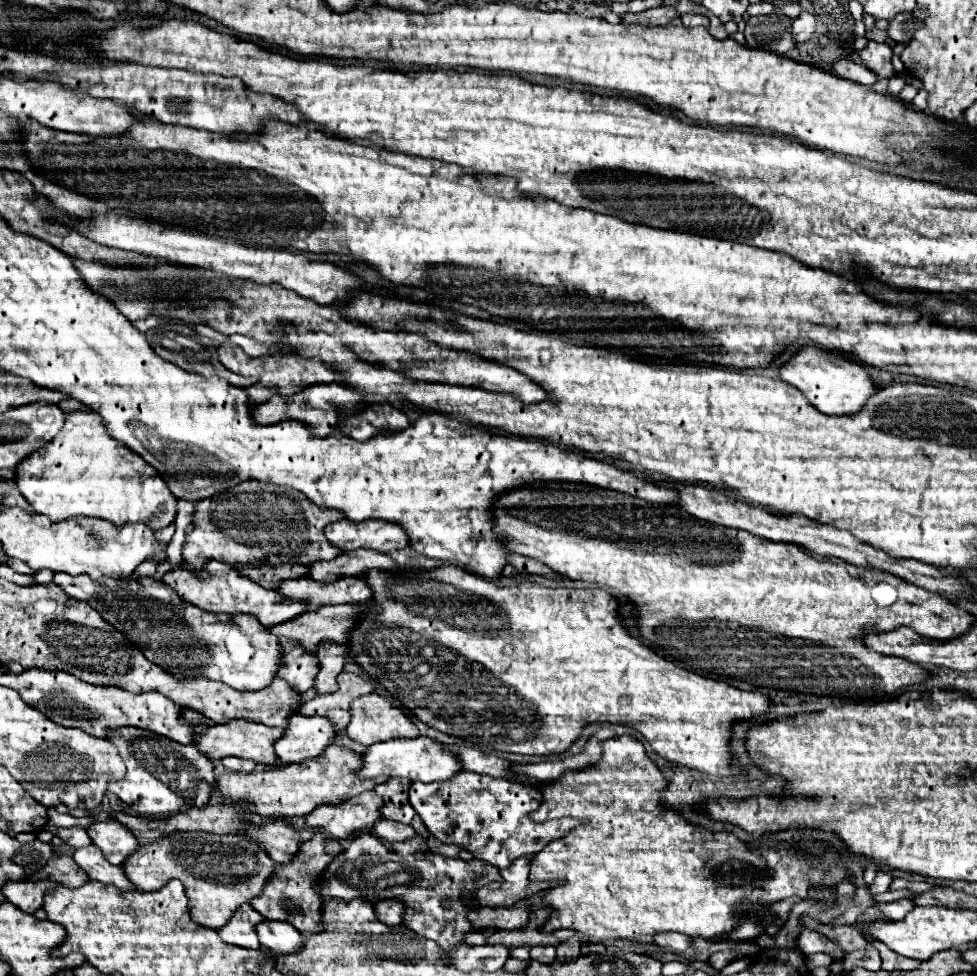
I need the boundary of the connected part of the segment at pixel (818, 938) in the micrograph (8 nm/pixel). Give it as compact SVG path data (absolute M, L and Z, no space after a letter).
M802 927L802 933L798 937L798 947L806 955L812 955L812 953L820 953L822 951L822 953L834 957L834 959L840 959L842 957L842 951L840 951L838 945L834 945L824 935L820 935L818 931L808 929L808 927Z

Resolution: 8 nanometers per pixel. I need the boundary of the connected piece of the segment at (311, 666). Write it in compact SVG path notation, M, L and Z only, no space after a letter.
M280 639L282 655L280 658L280 667L277 672L279 677L290 683L296 691L304 693L312 687L314 675L318 671L318 661L312 657L312 653L306 653L300 649L300 645L292 639Z

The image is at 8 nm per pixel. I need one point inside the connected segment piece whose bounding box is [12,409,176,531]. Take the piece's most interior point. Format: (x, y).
(73, 475)

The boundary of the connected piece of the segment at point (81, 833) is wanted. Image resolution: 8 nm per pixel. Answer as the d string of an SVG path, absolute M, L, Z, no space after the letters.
M48 821L48 825L44 827L48 833L52 833L54 837L60 837L66 845L72 845L72 847L82 847L82 845L90 845L92 841L90 841L90 837L86 835L86 829L82 829L82 827L68 827L68 829L64 829L64 827L56 827L52 821Z

